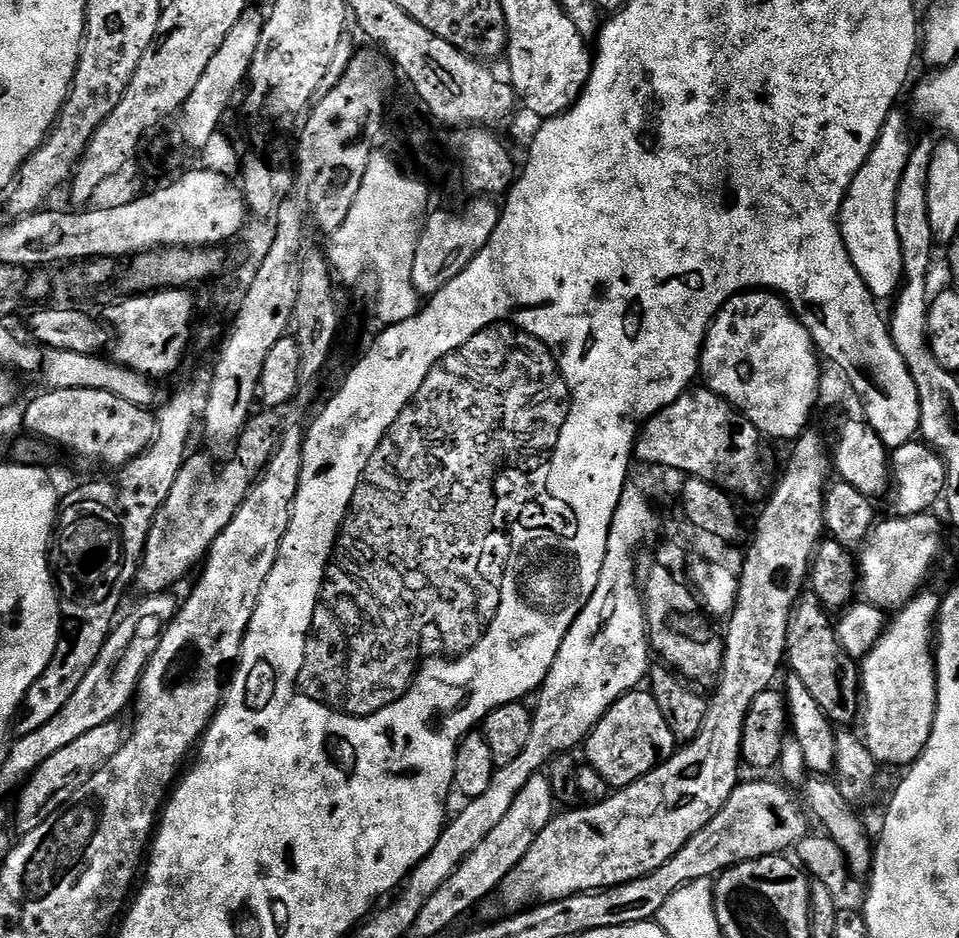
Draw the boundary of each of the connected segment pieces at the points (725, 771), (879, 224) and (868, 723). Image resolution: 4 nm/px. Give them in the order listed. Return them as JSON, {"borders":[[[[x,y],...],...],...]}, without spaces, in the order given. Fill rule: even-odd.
{"borders":[[[[805,431],[804,435],[791,445],[792,457],[788,460],[788,469],[785,470],[784,477],[777,482],[776,489],[774,489],[775,484],[771,489],[771,492],[773,491],[772,497],[770,497],[770,492],[767,499],[763,501],[763,504],[765,503],[764,509],[761,510],[760,517],[756,520],[756,537],[753,538],[752,545],[749,546],[748,553],[744,556],[744,565],[738,568],[739,584],[737,586],[736,604],[731,615],[726,620],[728,622],[728,632],[725,631],[723,633],[724,661],[722,662],[722,670],[719,677],[715,681],[715,684],[717,683],[716,693],[710,696],[708,700],[706,718],[702,722],[698,734],[693,740],[689,740],[683,746],[677,747],[669,760],[661,760],[658,767],[647,772],[642,778],[635,780],[633,784],[627,784],[624,788],[613,791],[605,800],[597,800],[584,806],[588,808],[576,806],[571,810],[564,810],[553,816],[552,821],[546,826],[546,830],[542,830],[542,834],[538,834],[538,838],[534,838],[534,846],[530,846],[530,850],[526,850],[526,858],[522,858],[522,862],[518,862],[518,866],[514,866],[514,870],[510,870],[508,877],[499,886],[498,897],[500,896],[500,904],[505,908],[503,910],[505,913],[523,912],[525,908],[531,908],[533,904],[554,902],[555,900],[570,898],[574,894],[582,894],[583,892],[601,892],[603,888],[622,886],[626,882],[634,882],[638,878],[658,870],[658,866],[664,866],[666,862],[670,862],[670,858],[674,858],[674,854],[678,854],[678,850],[682,850],[682,846],[686,846],[686,842],[690,842],[690,838],[694,838],[694,834],[698,834],[698,830],[702,830],[702,826],[706,826],[706,822],[710,822],[710,818],[714,818],[714,814],[718,814],[718,810],[722,810],[722,806],[726,806],[726,798],[730,798],[730,794],[735,790],[737,784],[741,783],[740,768],[742,769],[742,757],[740,750],[742,748],[742,738],[744,737],[744,718],[754,702],[754,698],[758,698],[758,694],[769,691],[775,685],[772,683],[775,682],[776,675],[780,672],[780,664],[782,668],[785,663],[788,650],[788,623],[792,617],[792,610],[796,607],[802,593],[805,591],[806,585],[809,583],[812,558],[816,555],[816,548],[826,532],[824,527],[824,493],[834,472],[834,456],[830,451],[829,441],[827,444],[818,433],[812,431]]],[[[893,110],[886,118],[880,131],[874,150],[870,150],[870,158],[858,170],[850,190],[844,196],[844,205],[840,207],[840,233],[844,239],[846,250],[850,254],[850,262],[854,262],[854,270],[862,274],[862,282],[870,290],[877,302],[891,301],[899,293],[904,279],[904,255],[898,242],[898,226],[894,224],[894,210],[898,198],[898,182],[902,182],[902,170],[906,170],[906,162],[910,162],[910,154],[914,147],[912,128],[908,125],[910,116],[907,111]]],[[[929,590],[912,597],[891,617],[884,635],[859,665],[862,689],[862,739],[881,765],[911,766],[930,740],[936,713],[934,625],[941,597]]]]}

